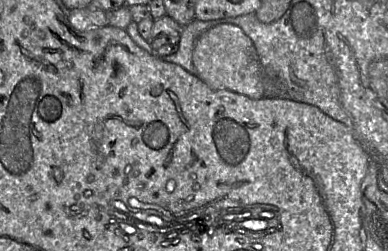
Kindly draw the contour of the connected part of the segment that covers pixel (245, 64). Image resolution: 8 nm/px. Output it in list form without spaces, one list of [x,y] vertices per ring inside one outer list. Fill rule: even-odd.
[[[220,24],[197,39],[192,63],[196,76],[213,90],[230,90],[252,99],[264,97],[262,64],[251,39],[234,24]]]

